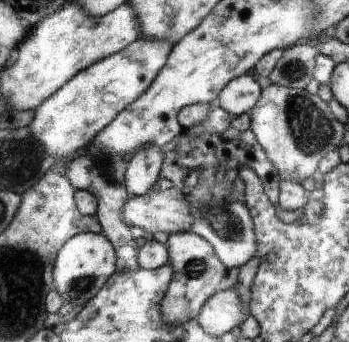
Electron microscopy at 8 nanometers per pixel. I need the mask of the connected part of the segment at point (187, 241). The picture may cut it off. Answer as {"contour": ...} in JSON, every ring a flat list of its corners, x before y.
{"contour":[[192,231,170,234,166,245,174,279,161,302,162,316,166,324,186,324,197,318,202,306,217,292,237,284,239,268,226,268,213,245]]}

